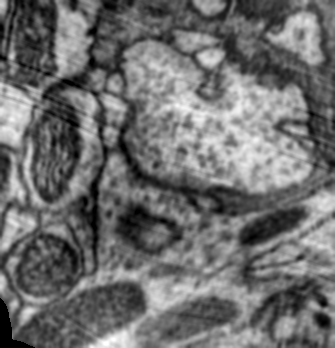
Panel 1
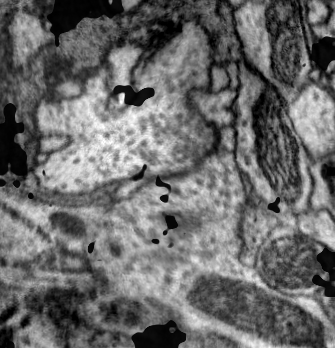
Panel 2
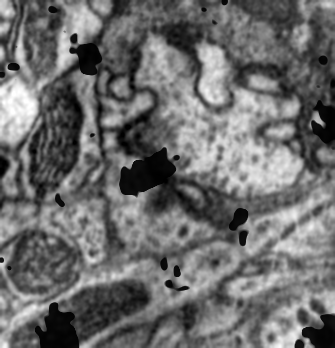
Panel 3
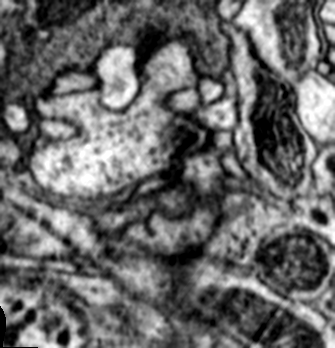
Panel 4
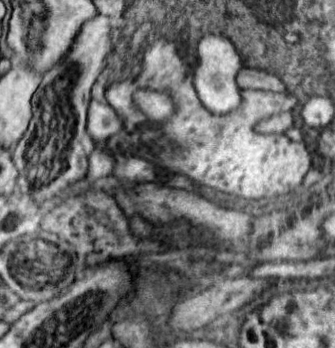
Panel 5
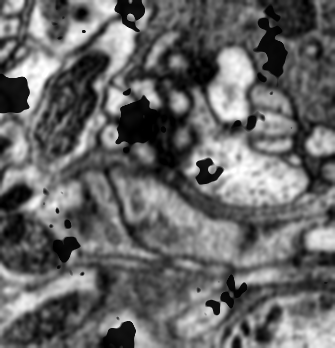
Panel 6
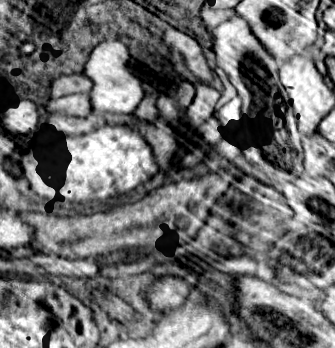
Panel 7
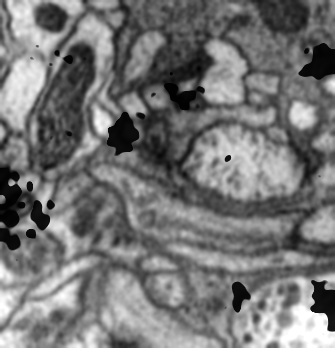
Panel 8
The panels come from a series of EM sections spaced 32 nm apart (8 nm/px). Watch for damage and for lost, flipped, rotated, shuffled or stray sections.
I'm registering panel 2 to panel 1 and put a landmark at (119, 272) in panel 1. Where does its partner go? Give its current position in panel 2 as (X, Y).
(217, 262)

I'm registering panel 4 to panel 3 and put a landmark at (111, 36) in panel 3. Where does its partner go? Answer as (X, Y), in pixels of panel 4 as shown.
(223, 36)

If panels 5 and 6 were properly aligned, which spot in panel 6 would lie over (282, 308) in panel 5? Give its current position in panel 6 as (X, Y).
(265, 315)

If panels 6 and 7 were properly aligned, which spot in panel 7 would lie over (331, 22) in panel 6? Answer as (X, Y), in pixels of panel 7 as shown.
(13, 20)

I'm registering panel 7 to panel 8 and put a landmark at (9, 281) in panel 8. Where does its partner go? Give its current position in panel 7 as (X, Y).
(325, 280)

